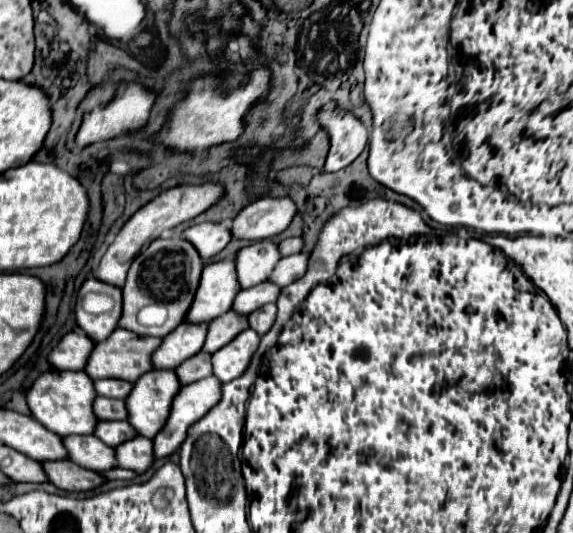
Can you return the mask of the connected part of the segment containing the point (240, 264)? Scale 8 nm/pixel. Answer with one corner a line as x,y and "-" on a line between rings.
260,240
246,248
240,248
234,256
240,288
252,288
264,282
278,260
280,254
276,250
276,244
272,244
270,240

